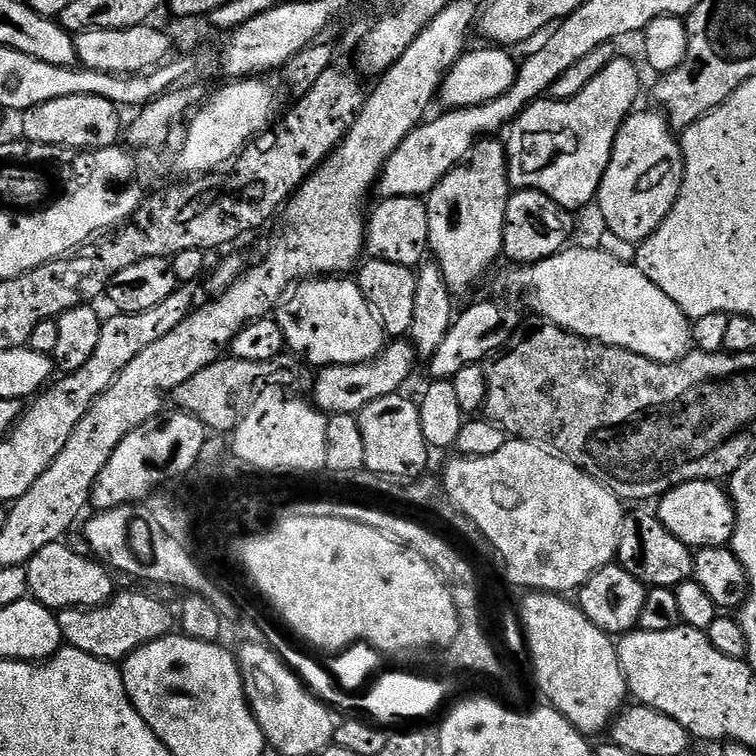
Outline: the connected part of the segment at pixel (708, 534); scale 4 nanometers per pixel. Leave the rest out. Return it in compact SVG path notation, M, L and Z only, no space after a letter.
M695 480L671 488L658 500L658 515L662 526L666 526L674 538L693 550L725 547L736 529L736 510L731 495L720 488L723 487L714 480Z

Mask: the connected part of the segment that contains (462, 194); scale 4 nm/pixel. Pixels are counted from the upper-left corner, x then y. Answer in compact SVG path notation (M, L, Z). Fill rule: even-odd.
M485 138L472 149L472 153L468 155L467 161L460 164L450 174L446 174L446 178L442 178L442 182L438 182L436 189L426 198L428 206L428 251L431 259L442 270L442 278L446 282L446 286L452 291L453 297L460 298L467 292L472 292L484 280L484 275L491 270L496 264L496 259L501 259L504 250L504 223L506 222L506 206L508 205L508 197L510 195L510 185L508 182L508 154L503 143L499 144L499 139Z

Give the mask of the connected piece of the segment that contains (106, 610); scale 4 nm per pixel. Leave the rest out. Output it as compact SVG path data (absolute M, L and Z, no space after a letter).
M117 591L107 604L100 604L97 608L61 608L56 621L60 627L60 639L67 647L82 650L99 660L123 662L143 644L169 635L174 628L174 612L144 592Z

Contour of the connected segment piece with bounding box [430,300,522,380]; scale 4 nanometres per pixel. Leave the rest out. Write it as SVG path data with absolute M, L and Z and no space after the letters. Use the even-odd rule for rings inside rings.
M484 300L481 304L470 305L461 316L459 313L453 319L445 341L433 354L430 361L431 379L451 380L453 376L464 369L466 364L483 365L489 358L495 357L511 341L521 324L519 310L511 308L508 304L495 304L492 300Z

